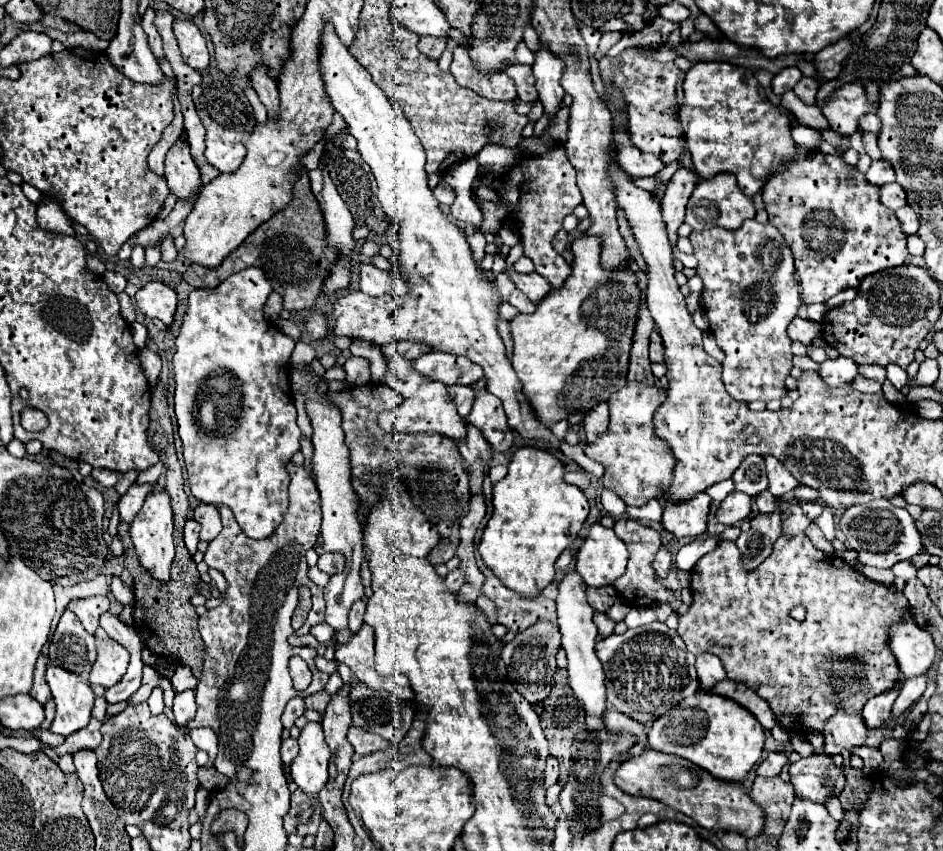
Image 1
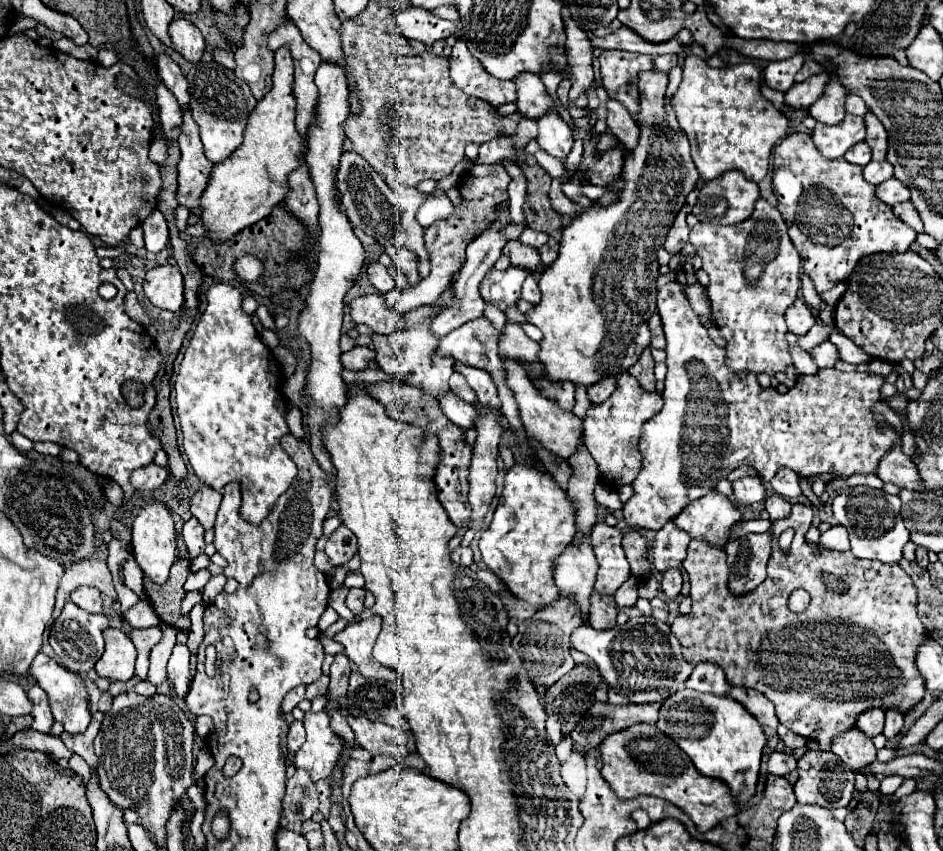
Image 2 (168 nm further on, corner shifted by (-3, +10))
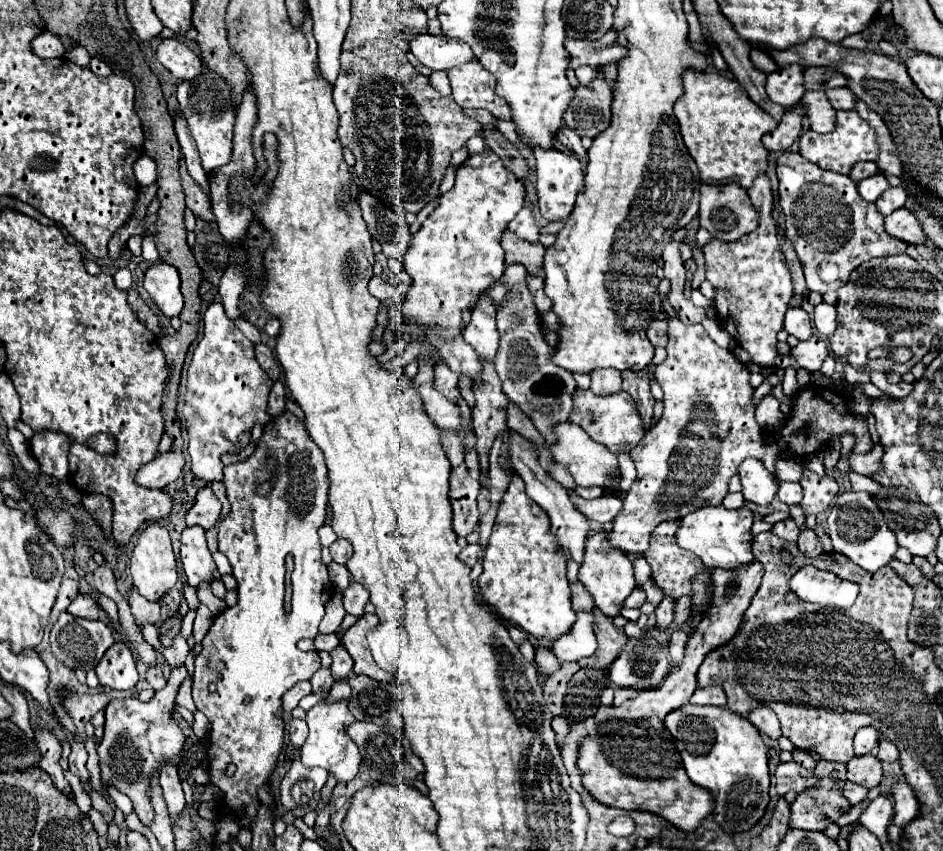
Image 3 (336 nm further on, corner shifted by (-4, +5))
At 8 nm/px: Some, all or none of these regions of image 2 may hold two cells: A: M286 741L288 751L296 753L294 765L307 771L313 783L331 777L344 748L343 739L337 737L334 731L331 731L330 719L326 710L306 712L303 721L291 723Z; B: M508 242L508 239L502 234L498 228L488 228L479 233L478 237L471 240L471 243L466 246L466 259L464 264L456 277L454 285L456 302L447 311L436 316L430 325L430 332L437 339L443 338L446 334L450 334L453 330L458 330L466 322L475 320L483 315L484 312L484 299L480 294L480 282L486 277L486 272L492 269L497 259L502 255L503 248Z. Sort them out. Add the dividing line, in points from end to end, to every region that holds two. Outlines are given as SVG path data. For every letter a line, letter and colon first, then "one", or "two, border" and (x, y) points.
A: two, border (303, 721), (305, 738), (296, 750), (296, 753)
B: one

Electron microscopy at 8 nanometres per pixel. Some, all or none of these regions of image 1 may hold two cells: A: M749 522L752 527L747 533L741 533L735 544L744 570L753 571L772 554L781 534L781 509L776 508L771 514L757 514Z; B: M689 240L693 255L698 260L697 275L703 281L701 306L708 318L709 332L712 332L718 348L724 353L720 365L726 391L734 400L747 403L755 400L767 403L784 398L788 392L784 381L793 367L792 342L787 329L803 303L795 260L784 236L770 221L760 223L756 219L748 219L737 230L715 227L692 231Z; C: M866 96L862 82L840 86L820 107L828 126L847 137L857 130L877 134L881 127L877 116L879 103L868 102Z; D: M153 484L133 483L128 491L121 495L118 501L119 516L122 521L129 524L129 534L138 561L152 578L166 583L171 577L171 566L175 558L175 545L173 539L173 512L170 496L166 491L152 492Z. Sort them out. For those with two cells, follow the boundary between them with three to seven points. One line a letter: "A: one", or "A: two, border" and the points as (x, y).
A: one
B: one
C: two, border (876, 113), (869, 111), (864, 114), (858, 120), (859, 129)
D: two, border (153, 493), (143, 502), (129, 525)

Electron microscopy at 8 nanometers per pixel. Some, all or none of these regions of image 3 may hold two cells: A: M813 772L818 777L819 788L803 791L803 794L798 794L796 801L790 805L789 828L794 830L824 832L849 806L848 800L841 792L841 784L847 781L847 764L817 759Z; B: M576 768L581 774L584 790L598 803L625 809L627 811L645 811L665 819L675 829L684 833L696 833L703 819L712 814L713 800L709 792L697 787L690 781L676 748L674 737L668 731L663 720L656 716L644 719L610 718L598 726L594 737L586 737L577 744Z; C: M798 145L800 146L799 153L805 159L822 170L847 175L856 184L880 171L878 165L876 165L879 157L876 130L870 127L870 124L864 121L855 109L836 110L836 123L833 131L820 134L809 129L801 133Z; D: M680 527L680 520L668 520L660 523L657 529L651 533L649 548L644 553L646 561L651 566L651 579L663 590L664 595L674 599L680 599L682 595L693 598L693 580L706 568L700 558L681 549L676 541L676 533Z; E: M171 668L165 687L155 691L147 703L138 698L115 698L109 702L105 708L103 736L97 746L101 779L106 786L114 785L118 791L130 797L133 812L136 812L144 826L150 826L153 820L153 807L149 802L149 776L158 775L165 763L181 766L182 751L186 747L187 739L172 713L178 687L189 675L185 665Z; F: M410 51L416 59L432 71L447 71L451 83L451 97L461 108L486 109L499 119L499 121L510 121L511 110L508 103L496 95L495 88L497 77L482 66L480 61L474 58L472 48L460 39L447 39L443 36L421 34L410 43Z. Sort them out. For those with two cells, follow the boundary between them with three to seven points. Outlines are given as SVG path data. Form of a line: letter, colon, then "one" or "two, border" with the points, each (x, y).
A: one
B: one
C: two, border (875, 162), (869, 160), (860, 161), (851, 170), (849, 176)
D: one
E: one
F: two, border (475, 58), (454, 66), (448, 72)

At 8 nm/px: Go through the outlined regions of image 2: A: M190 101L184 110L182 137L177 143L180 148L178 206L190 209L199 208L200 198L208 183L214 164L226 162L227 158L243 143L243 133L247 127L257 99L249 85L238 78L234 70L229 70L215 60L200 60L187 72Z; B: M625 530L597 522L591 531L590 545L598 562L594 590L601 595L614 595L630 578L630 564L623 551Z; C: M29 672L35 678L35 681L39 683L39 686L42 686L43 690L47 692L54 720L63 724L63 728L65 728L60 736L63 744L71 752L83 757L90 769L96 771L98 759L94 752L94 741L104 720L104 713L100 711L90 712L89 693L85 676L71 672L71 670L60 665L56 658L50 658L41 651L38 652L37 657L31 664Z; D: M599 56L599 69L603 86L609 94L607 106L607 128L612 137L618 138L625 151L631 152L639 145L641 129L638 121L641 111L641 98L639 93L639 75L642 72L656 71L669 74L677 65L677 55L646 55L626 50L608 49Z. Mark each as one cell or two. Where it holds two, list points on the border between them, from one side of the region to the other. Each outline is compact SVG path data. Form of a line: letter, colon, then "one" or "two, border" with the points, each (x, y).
A: two, border (188, 108), (198, 126), (203, 151), (214, 163)
B: one
C: two, border (92, 713), (88, 726), (83, 731), (73, 734), (63, 731)
D: two, border (609, 99), (615, 99), (627, 111), (630, 117), (637, 121)

